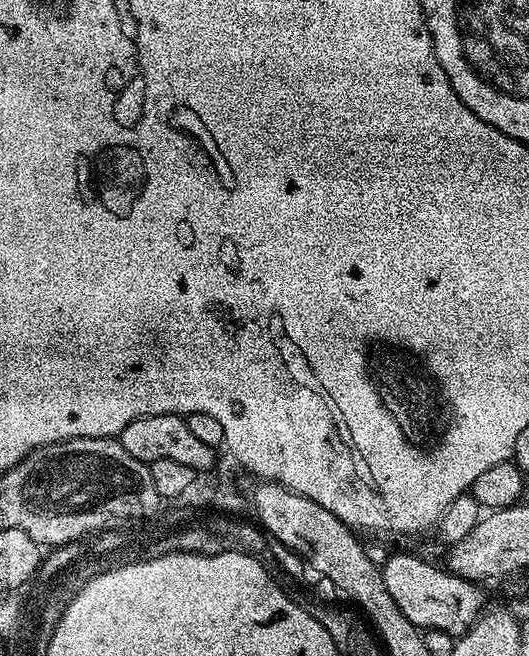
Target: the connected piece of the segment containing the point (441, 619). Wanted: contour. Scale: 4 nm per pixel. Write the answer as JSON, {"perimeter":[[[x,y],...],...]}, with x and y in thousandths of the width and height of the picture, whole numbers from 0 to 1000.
{"perimeter":[[[756,841],[733,855],[724,855],[730,899],[737,899],[737,912],[752,918],[752,930],[760,930],[760,936],[775,942],[783,956],[875,966],[917,925],[915,902],[907,898],[913,895],[905,889],[877,884],[871,878],[854,877],[837,864],[832,866],[807,860],[794,848]]]}

